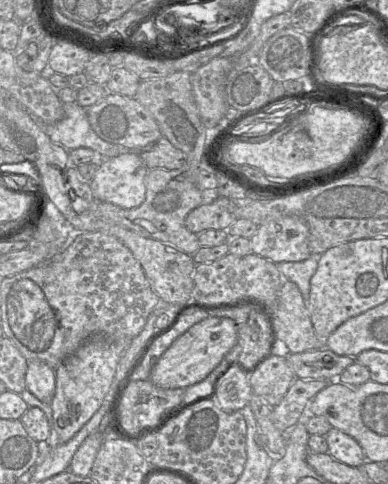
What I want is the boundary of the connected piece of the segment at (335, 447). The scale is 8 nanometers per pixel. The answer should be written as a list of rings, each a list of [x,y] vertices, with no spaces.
[[[332,428],[325,434],[328,453],[335,459],[352,467],[361,467],[366,456],[359,443],[339,429]]]

